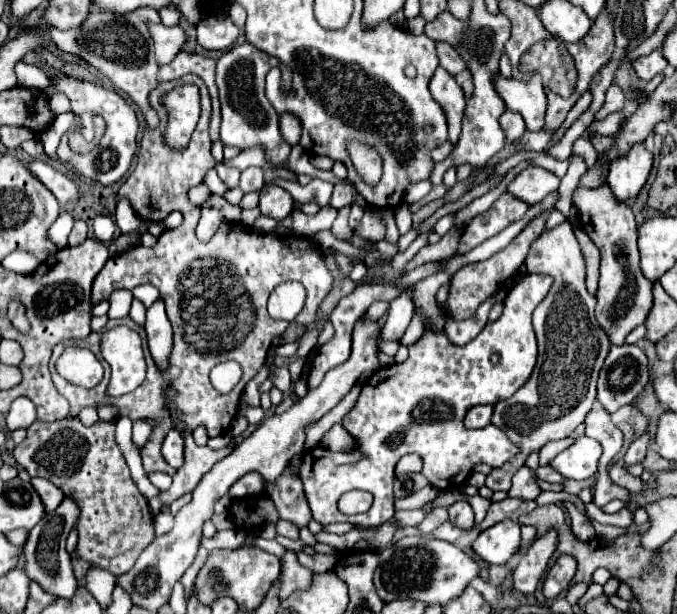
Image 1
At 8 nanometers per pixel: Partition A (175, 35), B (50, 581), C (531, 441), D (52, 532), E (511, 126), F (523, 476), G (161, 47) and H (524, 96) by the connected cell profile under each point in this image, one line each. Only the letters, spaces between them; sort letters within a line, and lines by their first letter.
A G
B D
C
E
F
H

